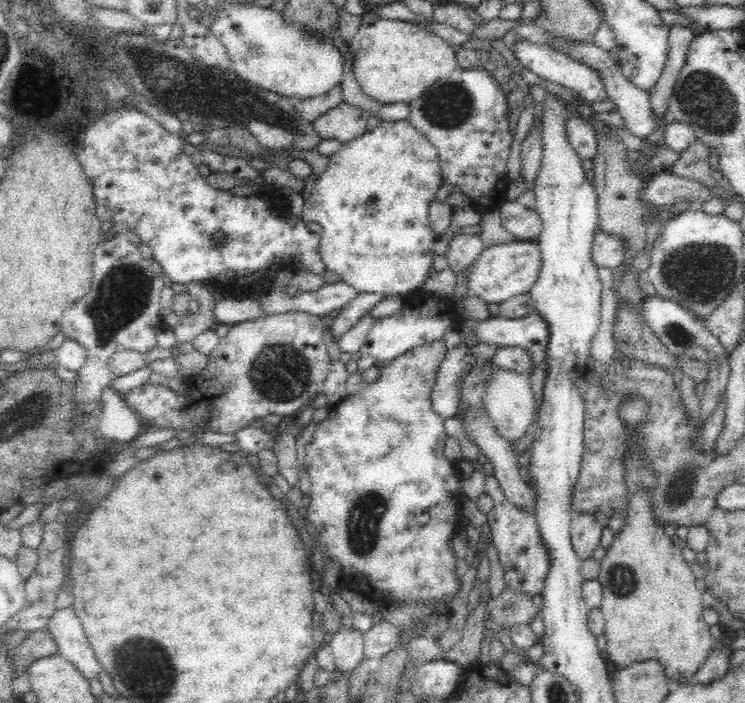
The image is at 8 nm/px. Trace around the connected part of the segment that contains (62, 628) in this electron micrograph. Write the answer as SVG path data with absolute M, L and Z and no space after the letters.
M72 607L56 609L46 631L56 641L57 653L74 664L88 682L102 672L95 652L84 634L82 623Z

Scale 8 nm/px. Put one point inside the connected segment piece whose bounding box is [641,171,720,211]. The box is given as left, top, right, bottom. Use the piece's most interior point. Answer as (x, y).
(662, 190)

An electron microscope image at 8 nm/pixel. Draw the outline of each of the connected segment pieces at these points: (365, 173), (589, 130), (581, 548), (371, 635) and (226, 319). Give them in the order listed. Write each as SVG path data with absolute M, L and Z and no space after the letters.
M408 118L397 121L387 121L381 119L373 130L367 130L362 136L354 140L343 143L342 147L329 156L326 170L317 176L315 186L311 191L310 197L303 203L302 219L306 222L316 222L322 226L321 240L319 241L319 250L322 261L327 270L330 270L342 277L342 281L348 286L352 286L357 293L382 293L383 296L409 296L409 294L423 287L426 278L430 276L433 269L433 257L435 255L434 245L438 241L438 235L434 229L429 226L429 206L435 199L436 191L440 188L443 178L440 172L440 159L436 152L436 147L421 133L410 124Z
M570 114L566 121L568 143L582 160L592 159L598 154L596 127L584 118Z
M574 513L570 522L570 540L578 558L586 560L592 557L594 550L600 546L602 529L594 515Z
M382 621L377 624L371 623L371 628L363 633L363 653L365 659L386 656L402 642L401 631L393 624Z
M227 298L217 302L213 314L216 323L222 325L234 325L246 320L254 320L264 315L261 300L252 300L253 298Z

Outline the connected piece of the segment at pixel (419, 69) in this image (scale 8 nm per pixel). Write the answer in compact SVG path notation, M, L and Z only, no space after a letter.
M371 11L361 17L359 30L348 46L353 55L353 73L364 94L380 104L409 103L457 67L456 49L426 27L384 19Z

